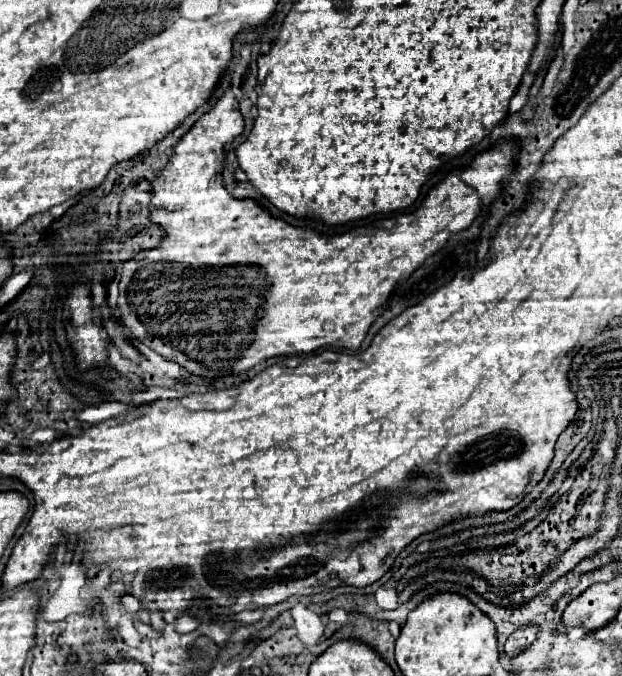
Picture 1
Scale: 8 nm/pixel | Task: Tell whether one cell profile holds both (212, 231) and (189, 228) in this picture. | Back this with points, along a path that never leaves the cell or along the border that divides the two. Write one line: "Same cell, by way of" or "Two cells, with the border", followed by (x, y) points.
Same cell, by way of (200, 231)

